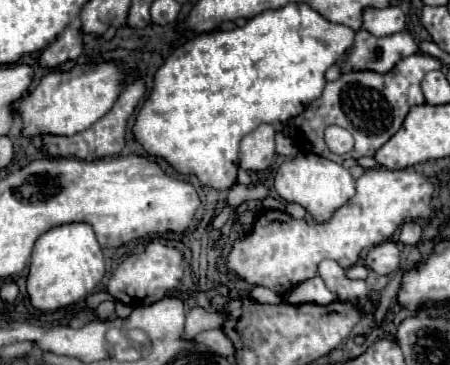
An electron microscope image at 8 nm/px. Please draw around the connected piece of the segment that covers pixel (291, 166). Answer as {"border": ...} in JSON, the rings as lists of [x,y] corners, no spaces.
{"border":[[[299,153],[297,157],[283,161],[281,167],[277,169],[275,191],[287,203],[299,203],[301,207],[305,207],[307,213],[317,223],[325,223],[339,207],[349,203],[349,199],[355,195],[355,179],[343,165],[337,165],[313,153],[311,155]]]}

